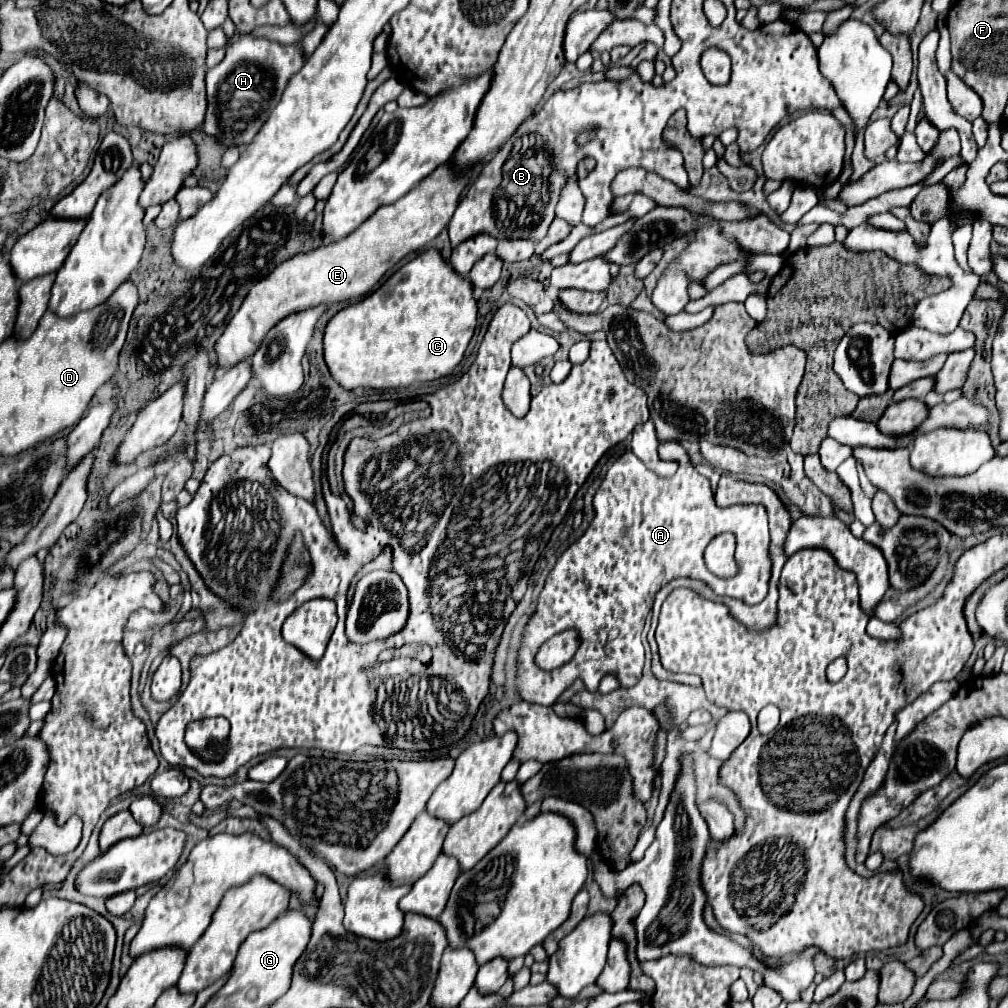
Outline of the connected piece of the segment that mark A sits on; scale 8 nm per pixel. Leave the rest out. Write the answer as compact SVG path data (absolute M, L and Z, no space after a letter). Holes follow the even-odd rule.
M679 440L659 442L659 454L679 460L675 476L653 474L633 452L619 456L607 470L593 498L593 522L587 532L561 554L548 575L539 594L537 610L527 624L519 656L519 690L523 700L551 706L557 696L579 678L577 672L581 672L581 680L589 692L599 690L599 682L607 672L617 672L621 686L633 686L639 680L645 660L641 644L645 618L655 594L675 578L701 580L719 596L735 596L741 600L765 598L771 574L765 508L761 508L761 504L717 506L709 478L695 470L695 464ZM721 532L733 532L736 538L734 556L740 570L733 578L711 576L703 562L705 546ZM563 630L579 632L581 644L577 652L567 664L549 672L541 670L535 664L537 650L545 640Z

